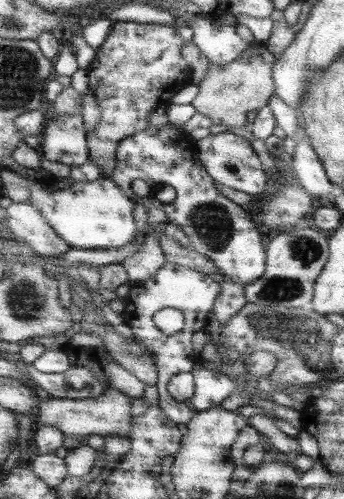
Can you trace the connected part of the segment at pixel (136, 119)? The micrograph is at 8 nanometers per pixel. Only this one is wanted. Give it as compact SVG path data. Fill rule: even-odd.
M129 21L111 23L109 33L101 42L101 46L95 50L95 57L85 71L87 88L95 97L97 109L100 111L98 123L93 130L87 132L85 146L89 151L88 160L99 165L101 176L111 176L115 166L115 150L119 141L146 128L151 110L157 108L158 105L165 106L181 88L196 81L189 76L191 67L182 58L183 42L184 40L171 25Z

